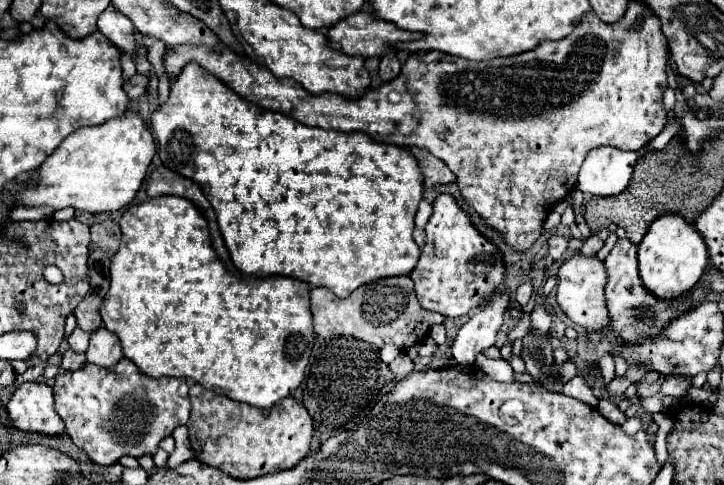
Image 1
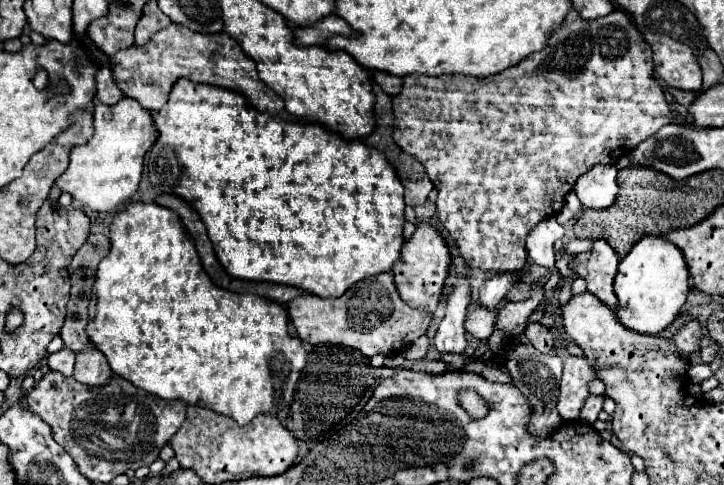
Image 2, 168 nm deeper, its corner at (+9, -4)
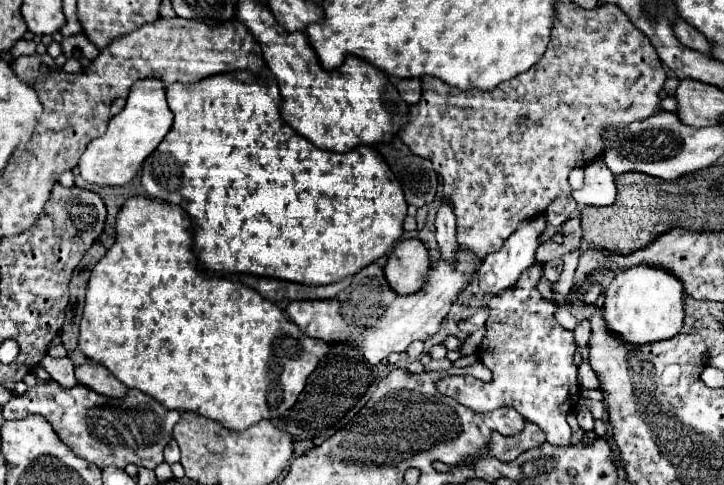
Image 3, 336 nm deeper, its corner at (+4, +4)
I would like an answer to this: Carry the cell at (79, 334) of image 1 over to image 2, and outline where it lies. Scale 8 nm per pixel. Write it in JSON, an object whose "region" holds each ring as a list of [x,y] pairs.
{"region":[[[61,349],[53,355],[49,355],[47,363],[53,371],[59,371],[61,375],[71,377],[73,375],[73,365],[75,365],[75,355],[71,355],[71,351],[67,351],[67,349]]]}

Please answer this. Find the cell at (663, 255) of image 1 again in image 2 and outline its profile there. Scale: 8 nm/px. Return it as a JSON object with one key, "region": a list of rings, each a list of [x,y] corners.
{"region":[[[643,237],[619,263],[613,291],[617,297],[615,315],[623,327],[643,335],[665,331],[681,313],[689,293],[689,271],[683,265],[681,251],[661,237]]]}

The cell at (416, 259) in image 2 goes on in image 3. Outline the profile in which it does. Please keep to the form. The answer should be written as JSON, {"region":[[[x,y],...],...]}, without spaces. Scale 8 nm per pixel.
{"region":[[[420,239],[400,241],[384,265],[384,275],[398,295],[412,295],[428,283],[430,251]]]}

